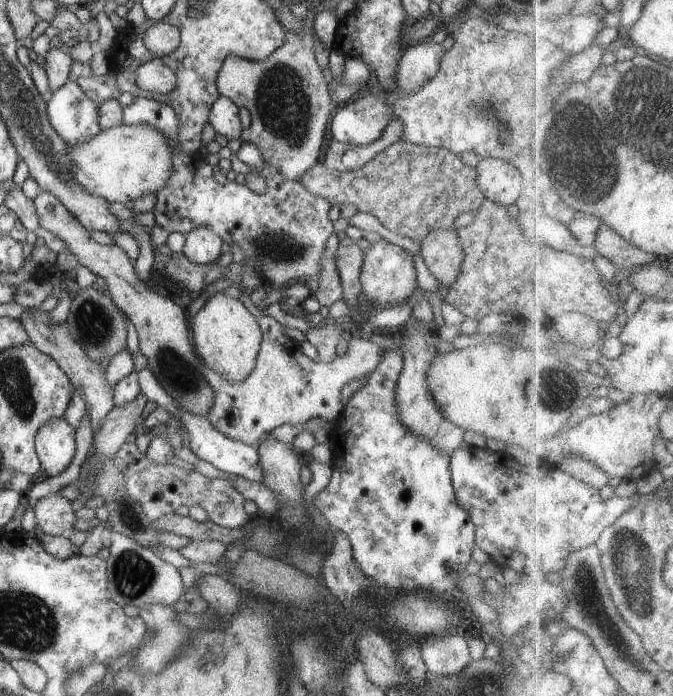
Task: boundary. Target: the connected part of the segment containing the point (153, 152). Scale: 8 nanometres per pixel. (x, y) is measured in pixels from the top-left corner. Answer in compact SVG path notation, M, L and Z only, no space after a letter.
M118 125L100 131L93 139L68 147L73 177L83 189L108 203L128 204L144 195L157 194L173 171L173 150L165 134L152 125Z

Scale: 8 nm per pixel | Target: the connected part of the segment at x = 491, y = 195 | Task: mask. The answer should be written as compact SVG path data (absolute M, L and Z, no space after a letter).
M480 158L476 165L477 185L486 199L506 208L518 198L520 172L509 162L502 159Z

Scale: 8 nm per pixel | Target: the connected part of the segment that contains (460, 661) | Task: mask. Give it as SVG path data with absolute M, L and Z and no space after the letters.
M457 632L430 635L421 655L430 676L459 673L472 660L467 640Z

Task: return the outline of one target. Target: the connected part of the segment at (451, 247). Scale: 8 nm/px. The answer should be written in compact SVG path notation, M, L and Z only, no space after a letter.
M457 230L430 231L421 240L421 249L421 256L434 278L449 288L456 280L465 257Z

